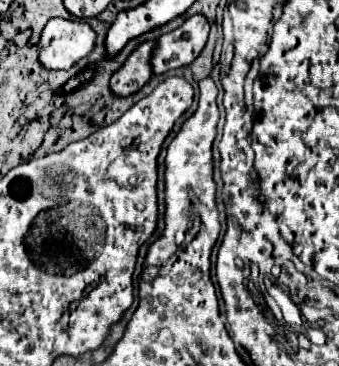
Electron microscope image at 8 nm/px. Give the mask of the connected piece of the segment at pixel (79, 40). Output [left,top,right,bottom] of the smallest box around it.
[39,18,97,70]

